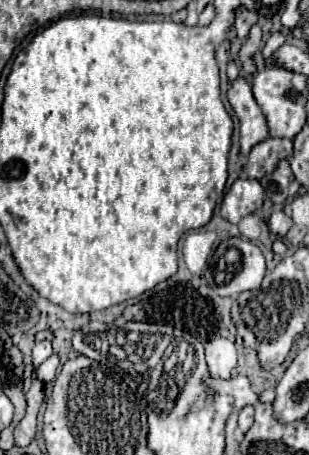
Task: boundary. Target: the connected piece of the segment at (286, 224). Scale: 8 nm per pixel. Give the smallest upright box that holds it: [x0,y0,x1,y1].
[268,212,292,238]

